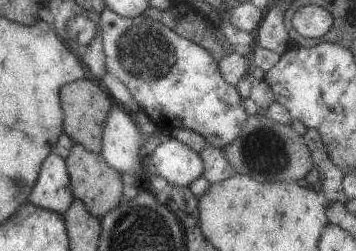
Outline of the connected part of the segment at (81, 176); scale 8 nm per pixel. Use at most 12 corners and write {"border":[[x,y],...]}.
{"border":[[76,143],[72,193],[102,219],[124,199],[122,175]]}

